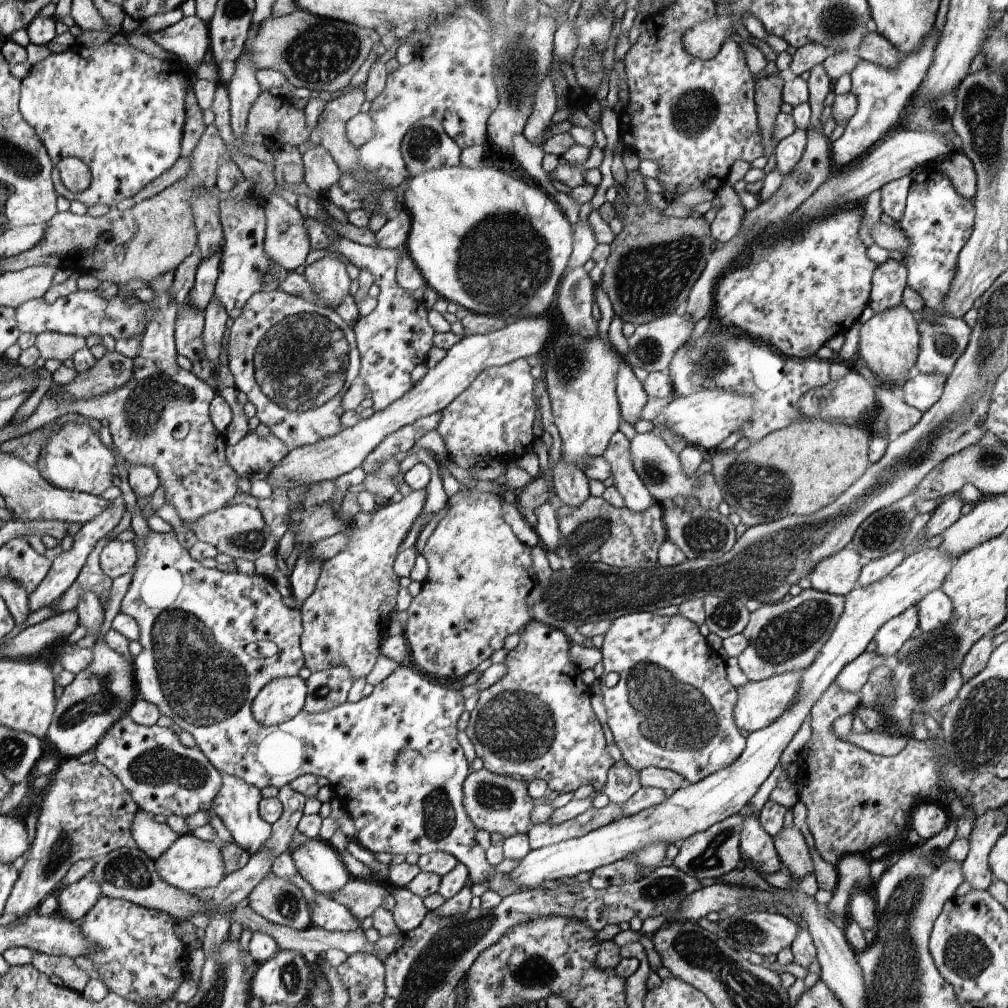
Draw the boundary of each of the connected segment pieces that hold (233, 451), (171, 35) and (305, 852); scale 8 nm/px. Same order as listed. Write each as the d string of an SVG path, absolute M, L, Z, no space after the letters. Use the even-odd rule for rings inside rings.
M250 431L236 445L228 446L228 464L232 464L236 474L244 480L266 481L289 451L287 444L272 433L260 438Z
M196 14L183 17L174 25L158 32L148 31L145 34L189 65L203 62L204 54L210 48L209 24Z
M320 838L307 839L302 846L294 848L288 854L292 857L296 870L312 885L316 893L326 895L334 892L336 894L348 884L348 880L352 877L342 856L329 843Z

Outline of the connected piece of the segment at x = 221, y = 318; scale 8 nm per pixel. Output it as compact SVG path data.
M211 300L205 312L198 312L198 308L183 304L180 306L178 318L176 318L175 340L178 342L178 353L192 363L192 372L200 380L206 381L210 376L218 377L215 372L219 367L219 356L225 345L225 337L228 333L226 322L228 312L224 310L220 302Z

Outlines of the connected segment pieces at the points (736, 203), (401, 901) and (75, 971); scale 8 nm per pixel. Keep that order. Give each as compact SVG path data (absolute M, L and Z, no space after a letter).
M724 184L716 195L722 202L722 208L718 210L716 218L711 224L711 235L716 242L728 242L732 240L740 230L746 210L734 188Z
M407 886L393 888L391 895L396 902L391 913L400 931L408 932L420 926L428 911L424 906L423 899L416 894L412 894Z
M36 951L31 962L32 966L40 973L50 978L51 975L60 977L67 988L83 992L90 980L88 973L76 966L74 958L68 956L54 956Z

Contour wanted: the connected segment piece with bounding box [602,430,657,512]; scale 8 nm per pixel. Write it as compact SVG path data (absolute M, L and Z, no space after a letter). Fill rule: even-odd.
M620 430L612 436L604 459L610 464L610 476L614 477L613 485L624 498L624 504L632 512L646 512L652 505L657 504L652 494L648 492L642 479L636 474L632 457L636 455L630 451L630 442Z

